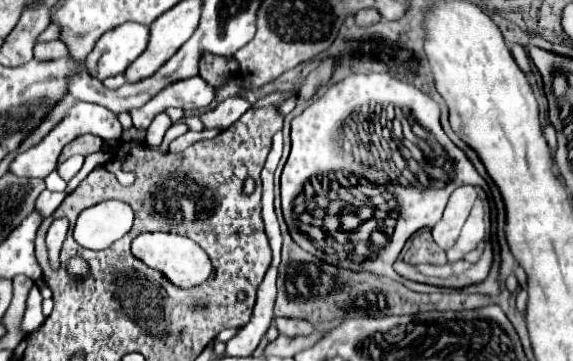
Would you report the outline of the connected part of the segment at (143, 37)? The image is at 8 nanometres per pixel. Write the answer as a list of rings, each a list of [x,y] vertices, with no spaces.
[[[124,23],[124,25],[118,25],[114,29],[110,29],[108,33],[104,33],[98,43],[96,43],[96,53],[92,51],[86,59],[86,67],[90,71],[90,75],[94,75],[96,79],[104,81],[106,77],[110,75],[118,75],[118,73],[124,73],[126,67],[144,53],[146,45],[148,45],[148,39],[150,39],[150,29],[146,25],[140,25],[140,23]]]

